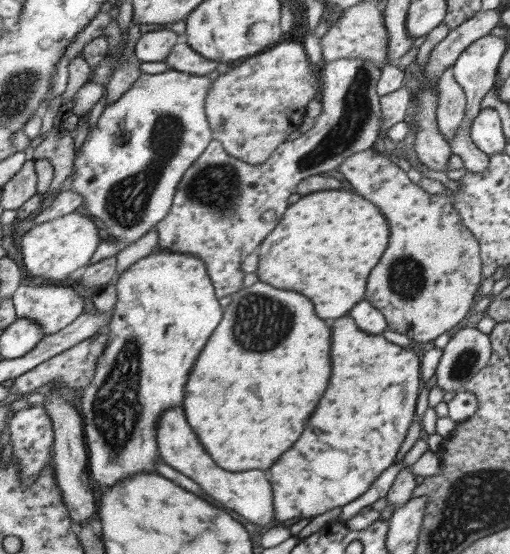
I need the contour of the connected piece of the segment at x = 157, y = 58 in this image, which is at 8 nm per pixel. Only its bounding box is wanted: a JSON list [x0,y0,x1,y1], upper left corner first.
[135,28,180,68]

